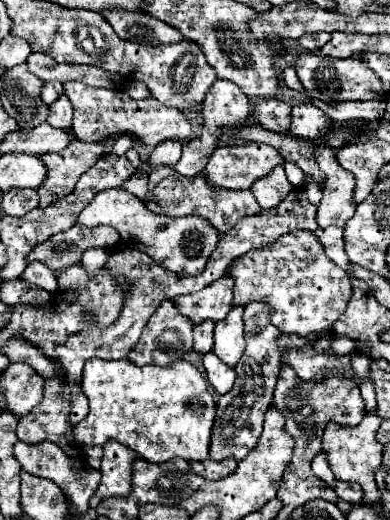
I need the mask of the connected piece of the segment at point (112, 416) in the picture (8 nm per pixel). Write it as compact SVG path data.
M94 357L84 365L82 387L90 401L90 413L74 427L76 443L104 445L108 439L116 439L118 443L130 447L150 463L162 463L174 457L186 461L204 461L210 457L208 447L216 415L216 401L208 389L204 375L190 361L176 361L168 367L158 367L158 365L140 367L130 359L106 361Z

